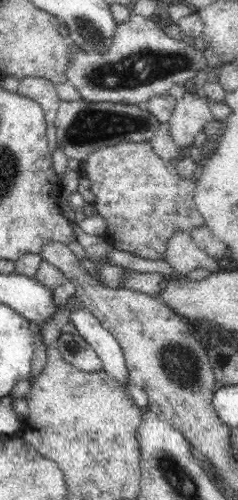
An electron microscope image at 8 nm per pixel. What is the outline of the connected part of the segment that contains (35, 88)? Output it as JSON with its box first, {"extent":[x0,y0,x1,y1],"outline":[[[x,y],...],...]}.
{"extent":[17,76,61,123],"outline":[[[32,76],[19,80],[17,93],[32,98],[42,106],[46,123],[55,121],[61,102],[55,84],[46,78],[35,78]]]}

